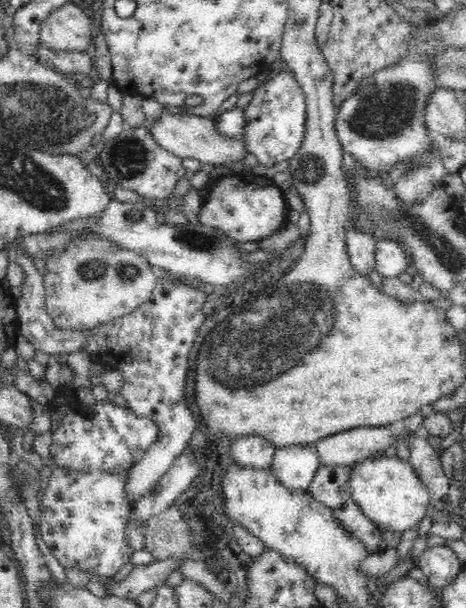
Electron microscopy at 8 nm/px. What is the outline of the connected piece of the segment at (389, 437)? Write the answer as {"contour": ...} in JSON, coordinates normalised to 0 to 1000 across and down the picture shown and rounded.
{"contour":[[[773,702],[700,717],[674,729],[687,766],[747,766],[850,729],[850,702]]]}

